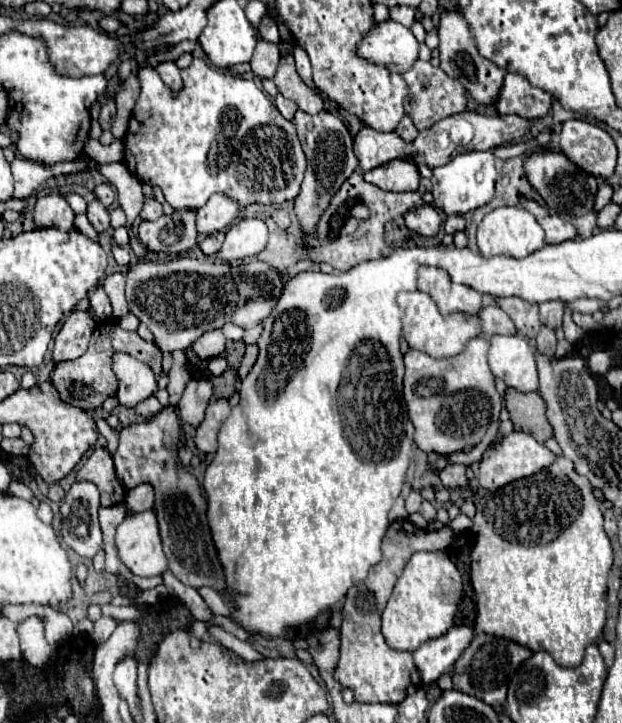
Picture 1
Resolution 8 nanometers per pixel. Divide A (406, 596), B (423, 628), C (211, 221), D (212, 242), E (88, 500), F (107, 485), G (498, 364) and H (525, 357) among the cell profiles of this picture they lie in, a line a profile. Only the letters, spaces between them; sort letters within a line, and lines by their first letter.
A B
C
D
E
F
G H

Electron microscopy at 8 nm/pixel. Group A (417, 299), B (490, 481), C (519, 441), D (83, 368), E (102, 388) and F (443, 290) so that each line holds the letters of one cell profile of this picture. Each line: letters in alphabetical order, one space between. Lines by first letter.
A
B C
D E
F

